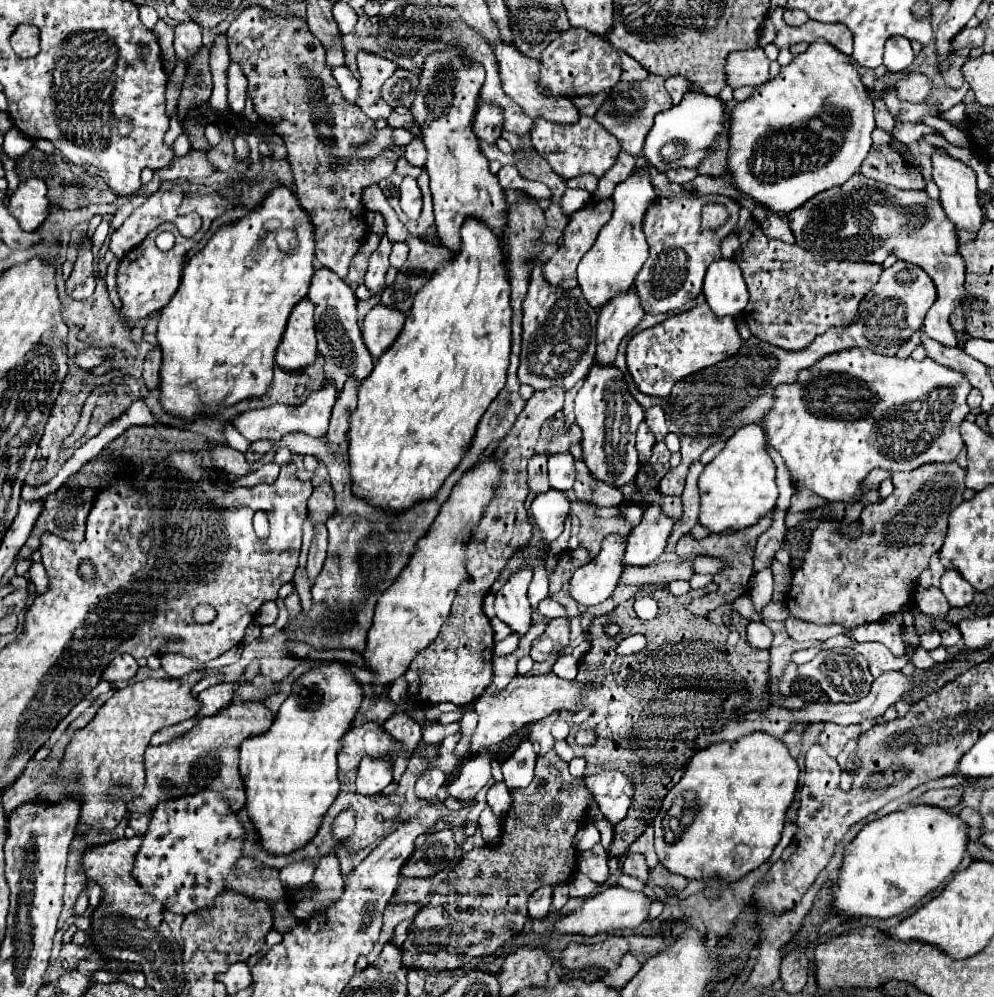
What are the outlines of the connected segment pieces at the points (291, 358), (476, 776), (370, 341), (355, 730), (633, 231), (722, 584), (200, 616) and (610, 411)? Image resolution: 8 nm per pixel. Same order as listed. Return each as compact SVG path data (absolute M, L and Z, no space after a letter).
M302 299L290 313L286 331L276 351L276 363L288 371L300 371L316 359L314 305Z
M476 755L474 759L468 759L460 765L456 779L452 779L452 783L446 783L446 791L448 795L460 801L470 801L488 783L488 779L490 779L490 757Z
M382 303L368 311L362 327L362 337L374 361L394 343L404 325L404 319L406 317L400 311L388 309Z
M364 723L360 727L352 727L344 739L342 749L338 753L340 771L354 771L362 757L374 759L394 759L402 753L402 743L390 739L384 727L376 723Z
M646 163L638 167L626 181L616 185L614 195L612 195L612 201L614 201L612 219L600 229L596 243L580 259L578 283L584 291L584 297L594 309L600 309L602 305L606 305L620 291L630 289L640 267L648 259L648 241L642 231L642 223L644 223L644 215L650 203L656 199L652 175L648 169L650 165Z
M770 511L768 515L758 519L758 523L754 523L752 527L746 527L746 531L724 531L722 535L712 533L706 539L694 539L692 533L686 533L684 537L680 537L680 541L676 545L676 553L678 553L678 557L706 555L706 557L722 561L724 567L714 575L714 583L718 585L718 595L724 601L732 601L732 599L736 599L736 597L740 597L740 595L744 595L748 591L748 579L752 577L752 551L748 551L746 545L750 543L750 547L754 549L756 539L772 525L772 515L774 515L774 511Z
M200 605L200 607L194 609L194 619L198 623L210 623L214 617L216 617L216 611L212 607L208 607L208 605Z
M594 361L576 395L576 423L582 429L584 461L596 479L620 487L636 477L640 461L634 449L634 435L642 419L644 407L630 393L624 373L616 365L600 365Z

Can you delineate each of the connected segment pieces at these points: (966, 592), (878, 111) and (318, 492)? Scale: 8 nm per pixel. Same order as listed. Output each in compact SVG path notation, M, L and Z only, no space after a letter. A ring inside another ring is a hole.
M944 571L940 579L940 589L950 607L964 607L972 603L974 587L960 575L960 571Z
M870 91L870 96L874 101L876 126L892 134L895 121L889 113L887 106L882 100L878 99L872 91Z
M322 483L320 487L314 489L312 497L308 499L308 521L312 527L324 525L332 515L336 513L336 503L334 503L334 491L330 483Z

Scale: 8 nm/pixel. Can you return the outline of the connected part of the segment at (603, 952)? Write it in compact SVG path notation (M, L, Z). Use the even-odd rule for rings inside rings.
M610 935L606 941L598 945L580 945L580 943L570 943L562 955L560 961L564 969L574 971L574 969L586 969L590 965L602 967L602 969L614 969L618 967L622 955L628 951L628 943L620 935Z

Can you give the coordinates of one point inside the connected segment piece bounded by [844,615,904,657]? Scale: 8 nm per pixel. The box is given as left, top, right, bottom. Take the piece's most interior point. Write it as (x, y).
(888, 628)

